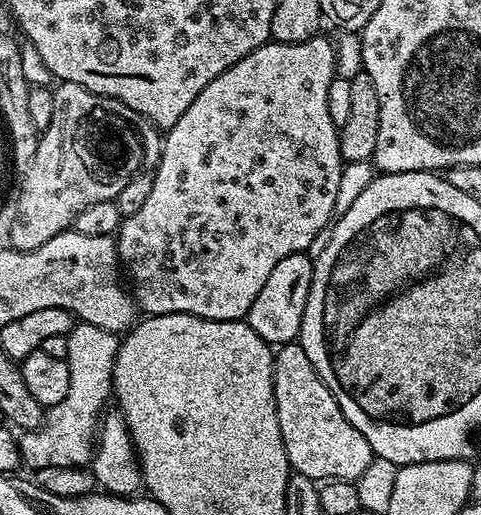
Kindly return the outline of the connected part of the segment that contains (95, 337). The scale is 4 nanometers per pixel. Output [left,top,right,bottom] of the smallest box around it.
[18,322,120,471]

